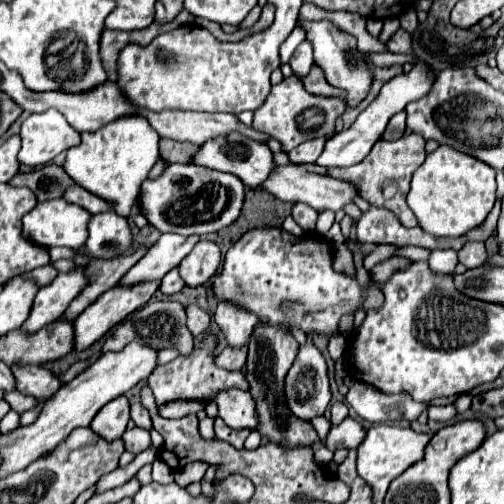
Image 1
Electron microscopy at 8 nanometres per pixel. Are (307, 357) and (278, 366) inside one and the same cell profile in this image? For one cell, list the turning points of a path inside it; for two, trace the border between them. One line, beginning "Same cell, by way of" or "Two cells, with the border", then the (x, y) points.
Two cells, with the border (299, 346), (296, 359), (285, 379), (284, 392), (286, 406), (288, 406), (290, 412), (293, 412), (293, 415), (297, 416), (300, 420), (310, 423)

